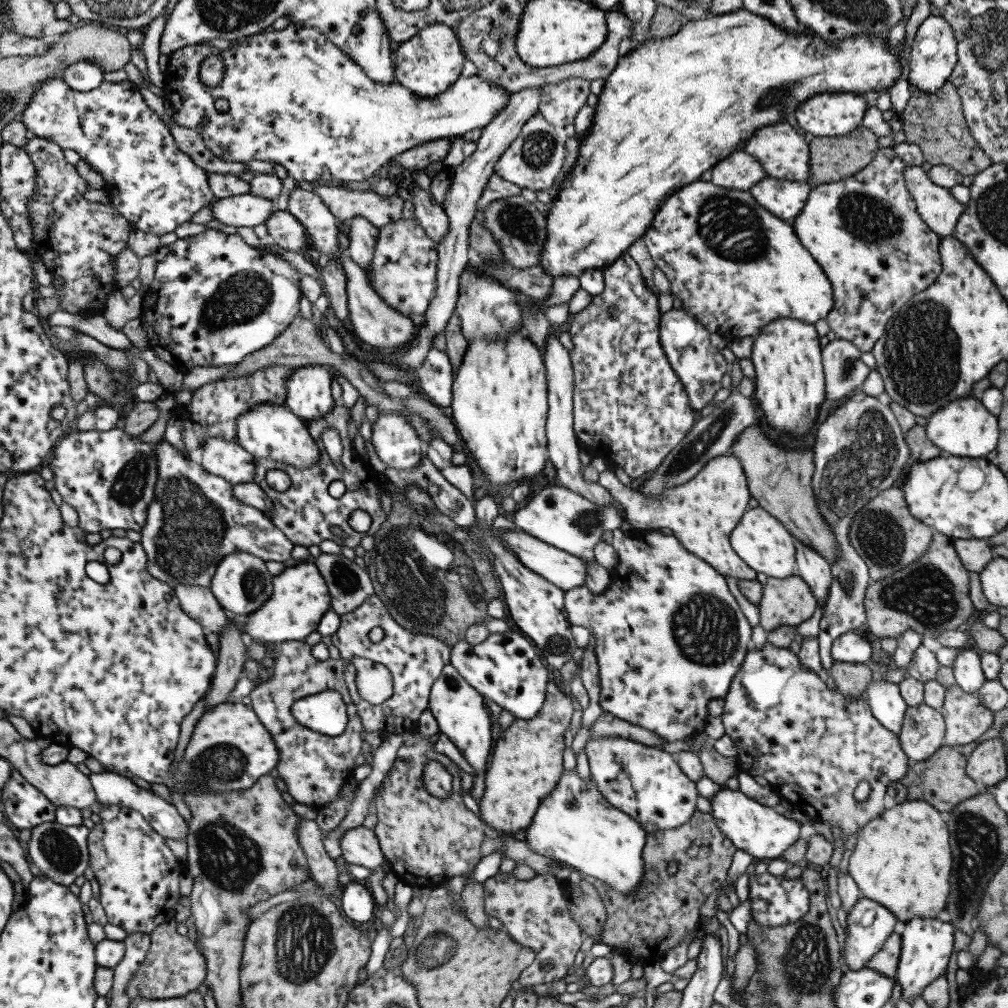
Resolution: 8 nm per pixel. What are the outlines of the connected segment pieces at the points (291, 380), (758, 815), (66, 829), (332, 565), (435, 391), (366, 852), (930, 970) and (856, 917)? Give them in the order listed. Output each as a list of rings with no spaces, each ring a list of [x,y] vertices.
[[[317,364],[293,367],[285,383],[284,405],[304,424],[312,418],[319,418],[320,415],[327,414],[335,403],[330,395],[332,380],[334,380],[333,373],[327,367]]]
[[[722,788],[709,800],[710,816],[715,820],[715,826],[732,842],[732,845],[754,858],[777,859],[798,839],[800,826],[795,820],[789,820],[781,815],[781,811],[763,806],[738,790]]]
[[[56,821],[45,822],[31,829],[27,843],[27,856],[37,866],[40,874],[53,882],[68,887],[88,866],[86,838],[89,835],[85,826],[62,826]]]
[[[320,552],[312,561],[328,588],[329,609],[338,615],[355,610],[369,595],[373,595],[367,571],[349,558]]]
[[[431,348],[414,374],[425,399],[439,408],[450,406],[454,370],[444,351]]]
[[[360,825],[341,834],[339,846],[344,862],[363,868],[381,868],[384,856],[372,830]]]
[[[913,917],[903,923],[900,933],[899,962],[894,980],[901,986],[901,996],[910,1004],[911,999],[920,996],[923,987],[927,986],[935,977],[944,975],[950,977],[952,970],[953,933],[954,926],[943,921],[943,918]]]
[[[863,896],[856,900],[853,908],[846,914],[847,932],[840,933],[842,962],[849,970],[861,970],[867,960],[881,948],[886,938],[893,933],[896,918],[884,906]]]

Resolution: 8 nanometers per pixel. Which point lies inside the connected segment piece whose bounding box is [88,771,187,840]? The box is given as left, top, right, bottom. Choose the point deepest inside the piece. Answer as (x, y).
(111, 788)

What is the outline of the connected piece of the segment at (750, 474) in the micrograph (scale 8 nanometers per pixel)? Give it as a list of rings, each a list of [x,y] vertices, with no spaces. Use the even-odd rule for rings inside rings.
[[[753,426],[743,429],[735,437],[727,454],[734,456],[739,461],[745,475],[745,481],[747,481],[748,493],[754,500],[757,500],[758,506],[765,509],[773,518],[776,518],[795,539],[818,552],[828,562],[829,566],[834,563],[834,560],[838,557],[838,546],[835,544],[834,534],[830,531],[830,526],[826,525],[819,514],[811,489],[814,469],[811,463],[811,449],[793,450],[785,448],[785,446],[780,446],[767,438],[763,428]]]

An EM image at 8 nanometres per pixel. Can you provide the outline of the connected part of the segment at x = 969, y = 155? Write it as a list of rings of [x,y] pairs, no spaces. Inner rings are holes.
[[[948,80],[934,93],[925,93],[910,84],[909,98],[898,117],[902,122],[901,130],[904,132],[905,142],[916,144],[924,155],[922,160],[929,162],[931,166],[939,166],[940,163],[947,164],[962,176],[969,176],[969,174],[977,174],[991,164],[968,133],[958,91]],[[949,124],[962,128],[961,139],[955,140],[949,134],[947,131]]]

